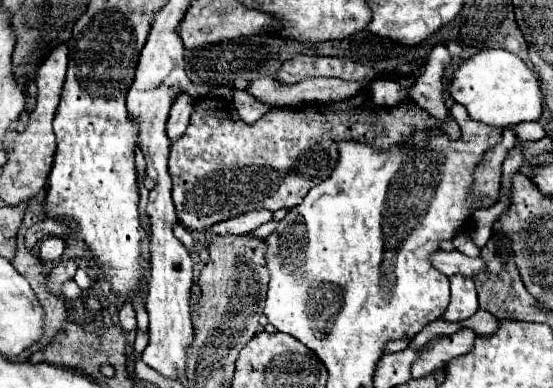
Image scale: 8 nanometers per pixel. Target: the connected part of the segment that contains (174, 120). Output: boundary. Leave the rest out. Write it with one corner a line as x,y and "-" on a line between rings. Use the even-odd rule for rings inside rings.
183,92
173,100
171,114
167,120
167,136
171,138
171,142
175,142
179,136
183,136
183,132
189,124
189,116
193,114
195,102
197,102
197,98
183,94

